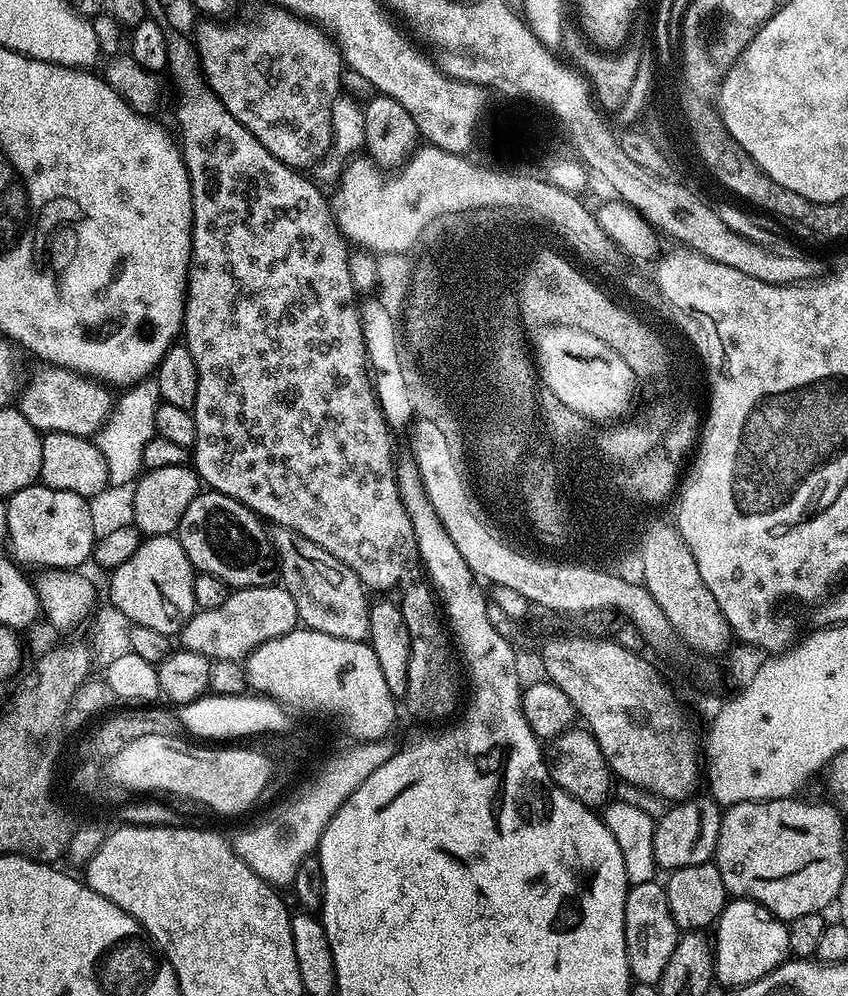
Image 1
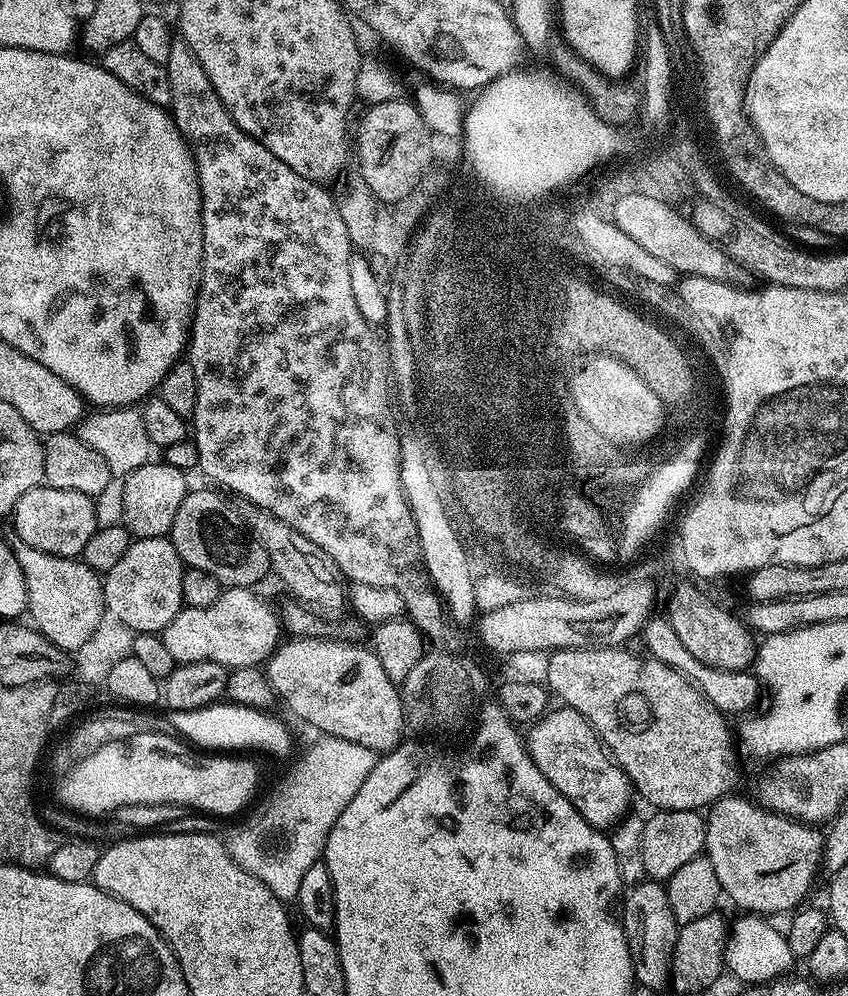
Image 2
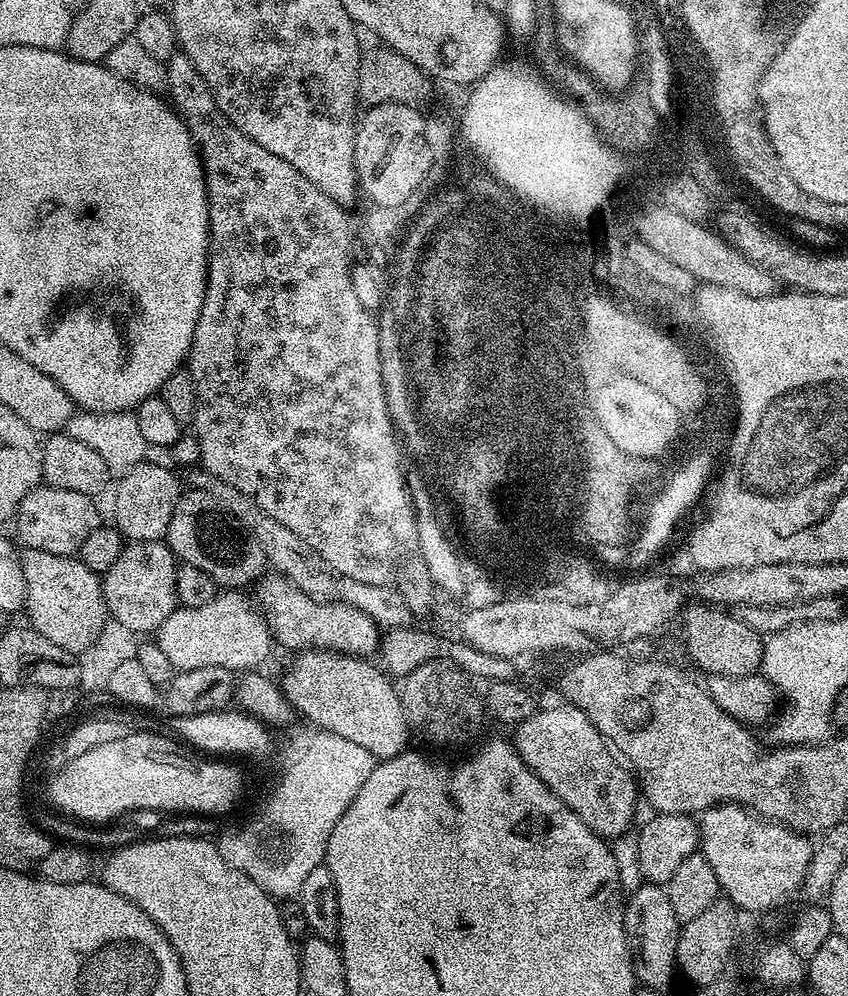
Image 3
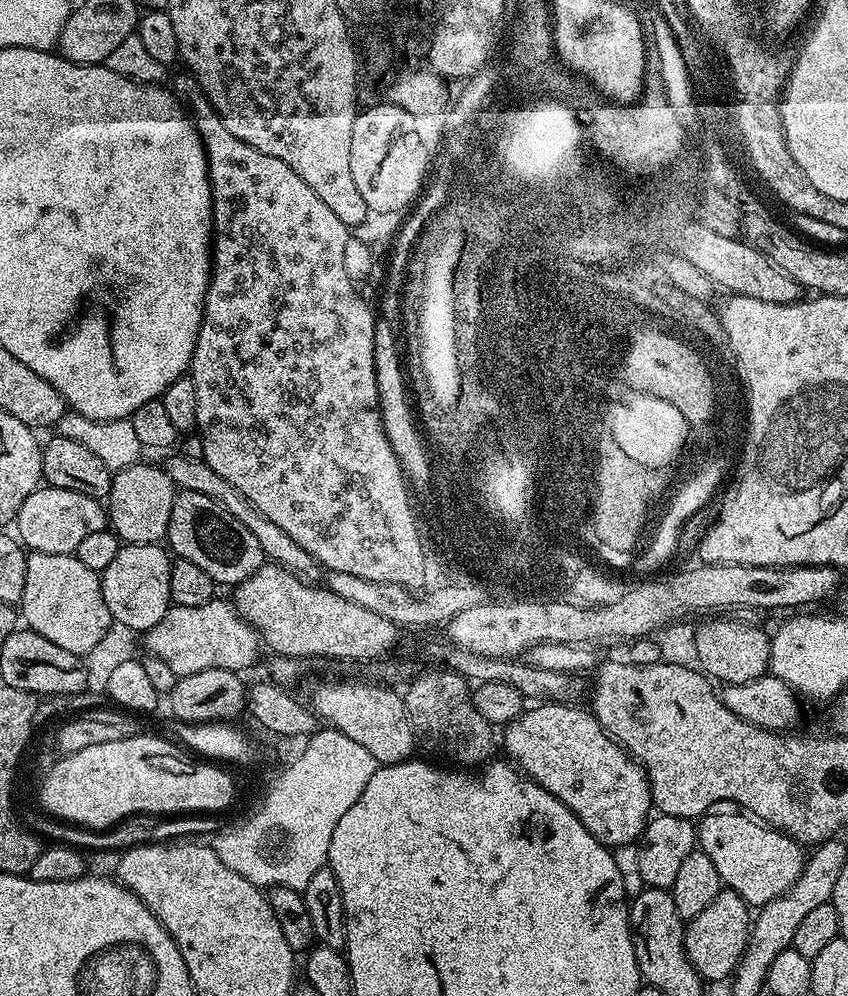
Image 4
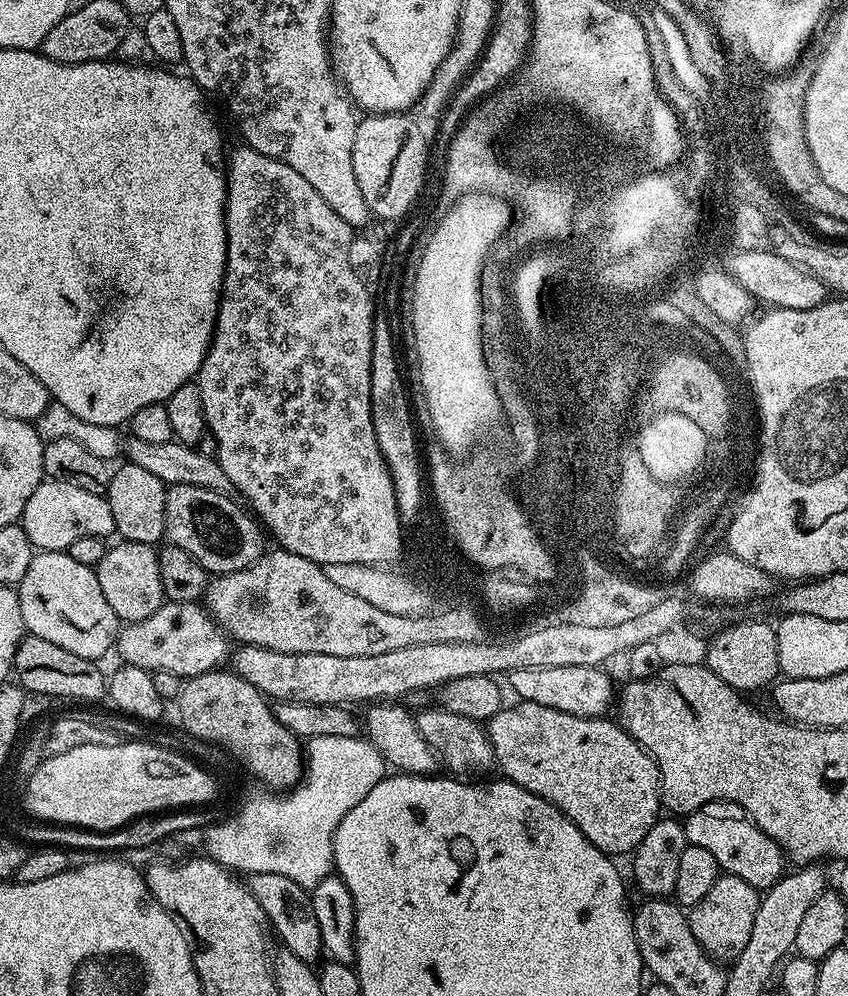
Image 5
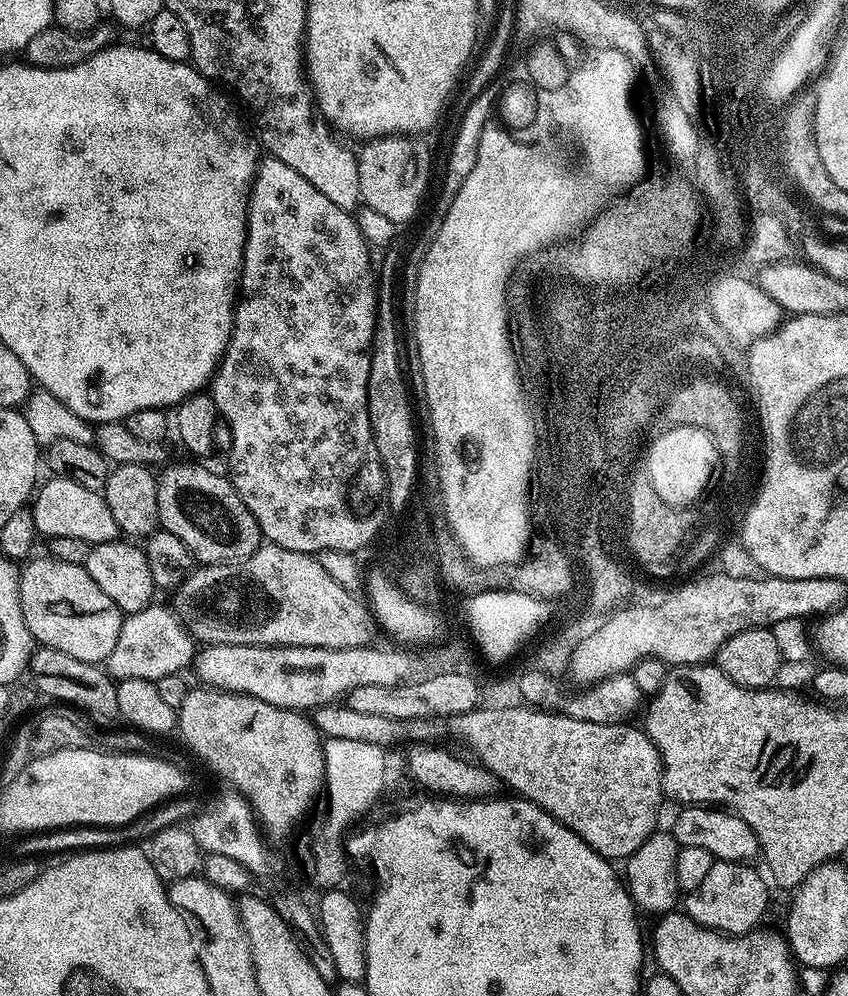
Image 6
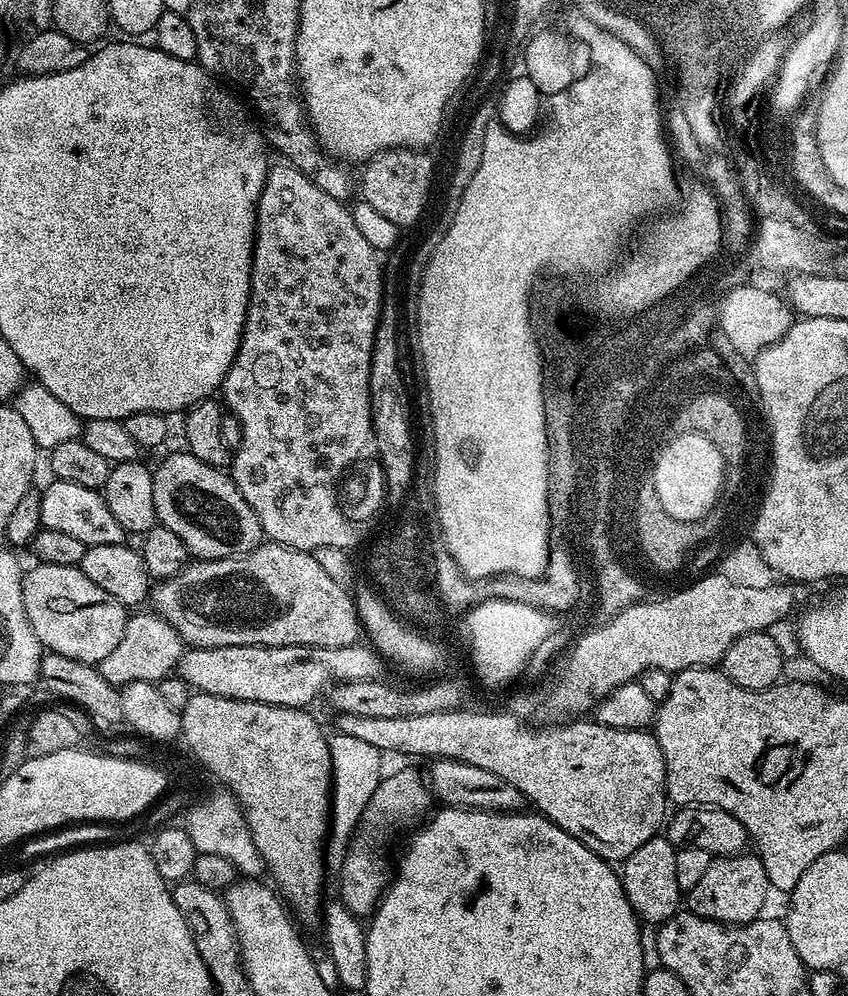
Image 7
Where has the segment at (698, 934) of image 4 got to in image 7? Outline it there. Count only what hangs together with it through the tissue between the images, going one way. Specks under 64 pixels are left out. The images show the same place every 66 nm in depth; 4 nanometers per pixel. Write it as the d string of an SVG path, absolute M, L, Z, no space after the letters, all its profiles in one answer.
M717 856L710 862L702 882L687 889L686 908L696 916L717 920L719 924L749 924L752 920L761 919L763 912L760 911L768 900L768 892L770 893L768 875L759 856Z

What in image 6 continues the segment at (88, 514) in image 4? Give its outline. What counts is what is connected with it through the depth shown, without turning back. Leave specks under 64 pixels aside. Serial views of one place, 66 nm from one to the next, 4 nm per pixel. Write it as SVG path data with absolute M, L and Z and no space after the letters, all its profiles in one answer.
M52 476L43 484L44 481L30 504L34 526L41 537L48 536L52 540L82 538L93 545L110 542L121 535L118 522L114 522L114 514L110 514L110 506L106 506L103 492L86 490L86 486L78 486L78 482L64 476Z

